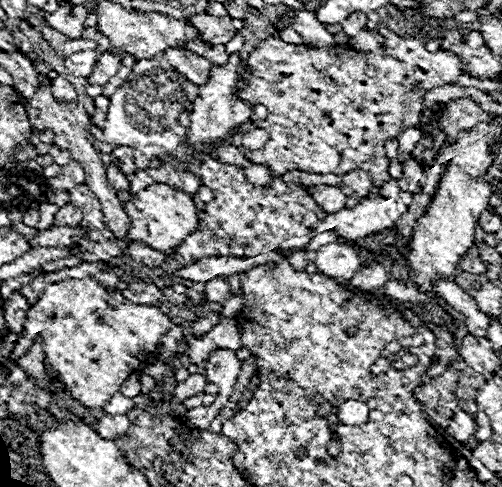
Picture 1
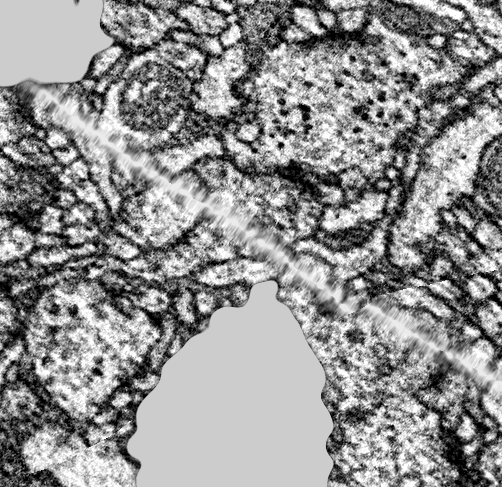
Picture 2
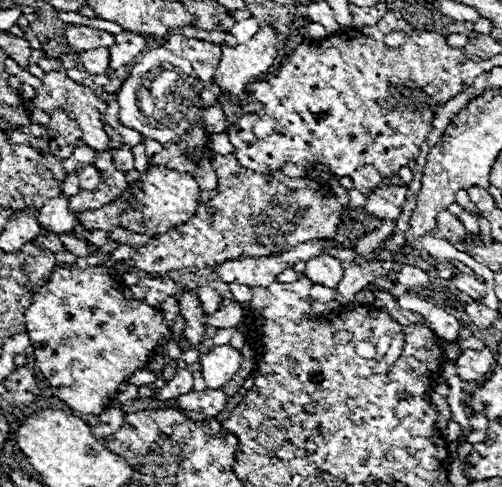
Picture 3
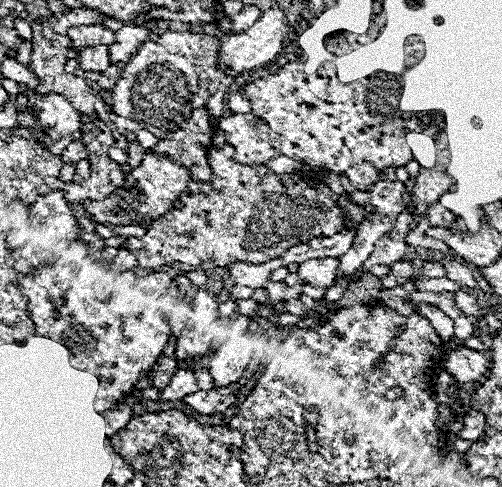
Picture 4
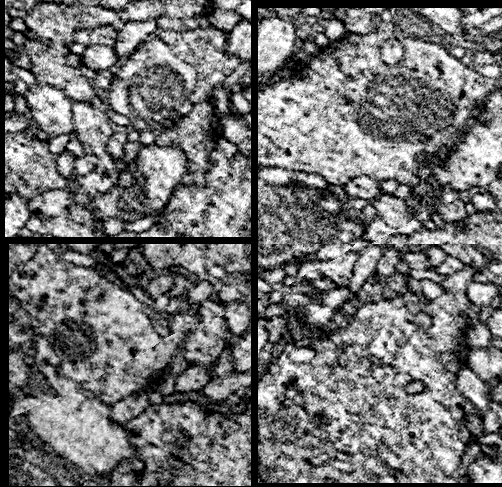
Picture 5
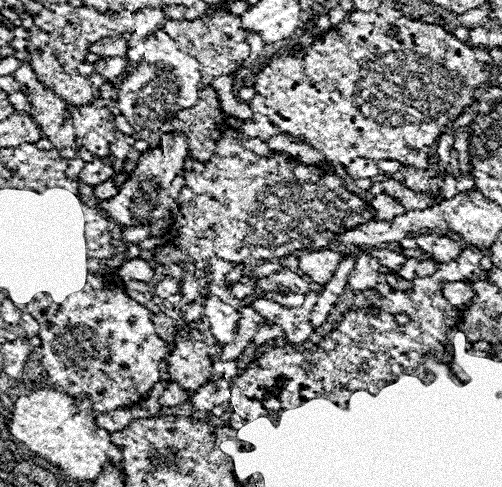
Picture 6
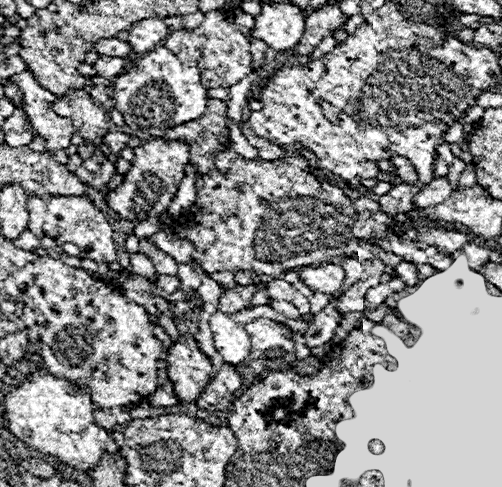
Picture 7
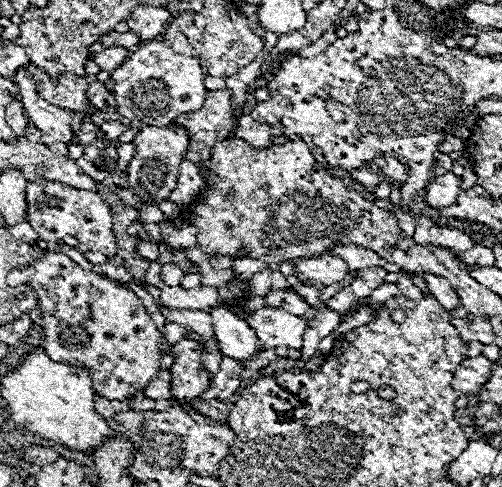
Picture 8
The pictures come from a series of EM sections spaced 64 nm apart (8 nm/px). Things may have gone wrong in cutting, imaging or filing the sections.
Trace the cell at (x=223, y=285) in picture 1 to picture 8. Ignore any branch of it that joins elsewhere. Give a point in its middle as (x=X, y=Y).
(x=237, y=341)

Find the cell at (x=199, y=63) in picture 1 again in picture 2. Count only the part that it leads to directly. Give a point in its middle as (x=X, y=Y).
(x=190, y=60)

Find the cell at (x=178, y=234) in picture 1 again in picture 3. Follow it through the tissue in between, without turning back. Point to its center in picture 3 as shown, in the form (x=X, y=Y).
(x=162, y=199)

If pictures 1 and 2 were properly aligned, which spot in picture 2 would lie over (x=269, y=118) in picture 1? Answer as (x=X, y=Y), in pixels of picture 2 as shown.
(x=264, y=115)

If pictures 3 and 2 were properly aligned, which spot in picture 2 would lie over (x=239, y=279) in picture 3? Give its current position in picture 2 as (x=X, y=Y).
(x=235, y=286)

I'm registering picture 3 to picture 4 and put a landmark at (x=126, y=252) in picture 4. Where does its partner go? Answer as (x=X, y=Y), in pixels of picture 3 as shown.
(x=130, y=254)

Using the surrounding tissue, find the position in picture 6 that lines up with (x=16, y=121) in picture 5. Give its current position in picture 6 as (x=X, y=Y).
(x=24, y=131)

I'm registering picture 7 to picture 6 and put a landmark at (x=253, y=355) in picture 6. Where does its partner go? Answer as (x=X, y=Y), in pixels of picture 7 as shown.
(x=256, y=371)

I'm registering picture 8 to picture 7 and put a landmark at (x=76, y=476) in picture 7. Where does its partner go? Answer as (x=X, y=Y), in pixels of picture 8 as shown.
(x=76, y=468)

